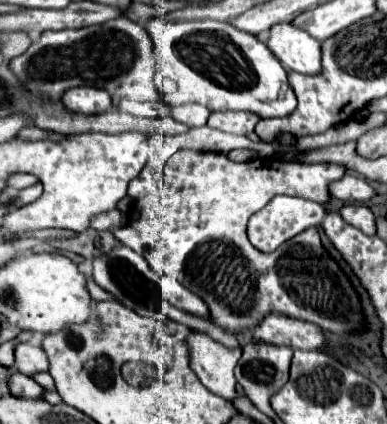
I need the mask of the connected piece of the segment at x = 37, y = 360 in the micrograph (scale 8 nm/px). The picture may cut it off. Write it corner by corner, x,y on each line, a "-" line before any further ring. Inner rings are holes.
20,343
16,345
16,369
28,377
34,377
36,373
44,373
48,371
50,363
48,363
48,357
44,353
42,347
34,347
30,343

